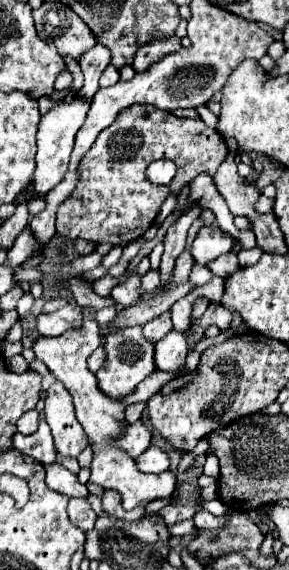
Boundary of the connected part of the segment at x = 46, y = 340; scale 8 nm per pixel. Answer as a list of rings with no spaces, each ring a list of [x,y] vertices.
[[[88,319],[88,323],[84,323],[84,327],[78,331],[70,331],[60,337],[40,337],[32,345],[32,349],[34,349],[36,359],[46,363],[46,367],[56,375],[56,379],[68,387],[68,391],[74,399],[76,419],[80,421],[80,425],[90,441],[90,447],[94,451],[94,459],[90,465],[90,469],[92,469],[90,481],[104,489],[116,489],[122,495],[122,507],[126,511],[130,511],[136,505],[140,505],[142,501],[154,501],[154,499],[168,497],[174,491],[176,475],[172,471],[164,471],[158,475],[146,475],[136,469],[136,465],[134,465],[136,461],[124,449],[114,445],[116,439],[122,437],[124,427],[128,425],[124,419],[126,405],[120,405],[118,401],[104,397],[104,393],[100,393],[100,389],[98,389],[96,375],[88,369],[86,361],[100,343],[102,343],[102,337],[100,337],[100,329],[98,329],[96,321]]]

